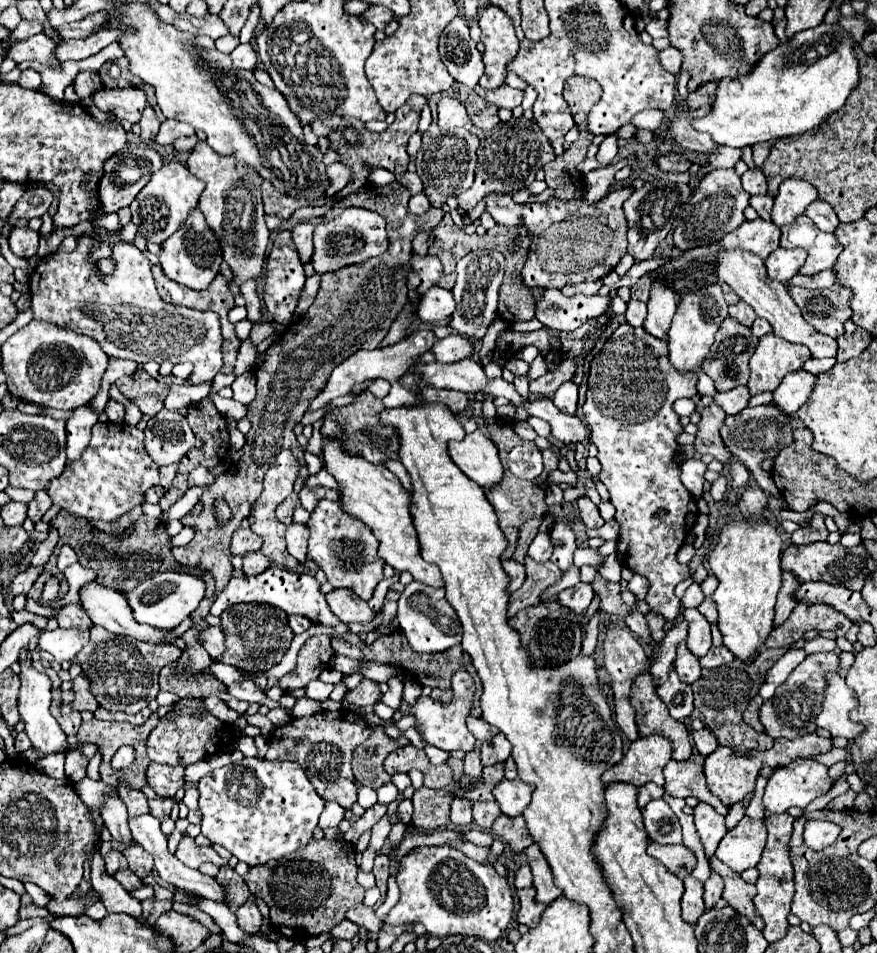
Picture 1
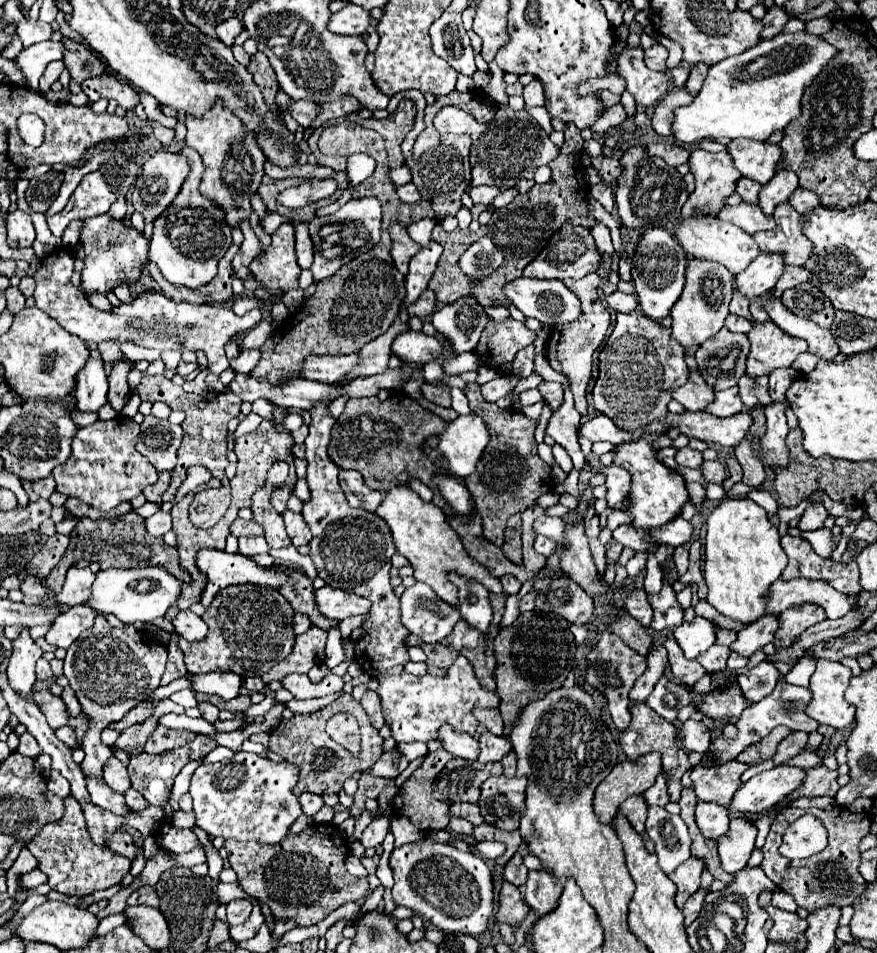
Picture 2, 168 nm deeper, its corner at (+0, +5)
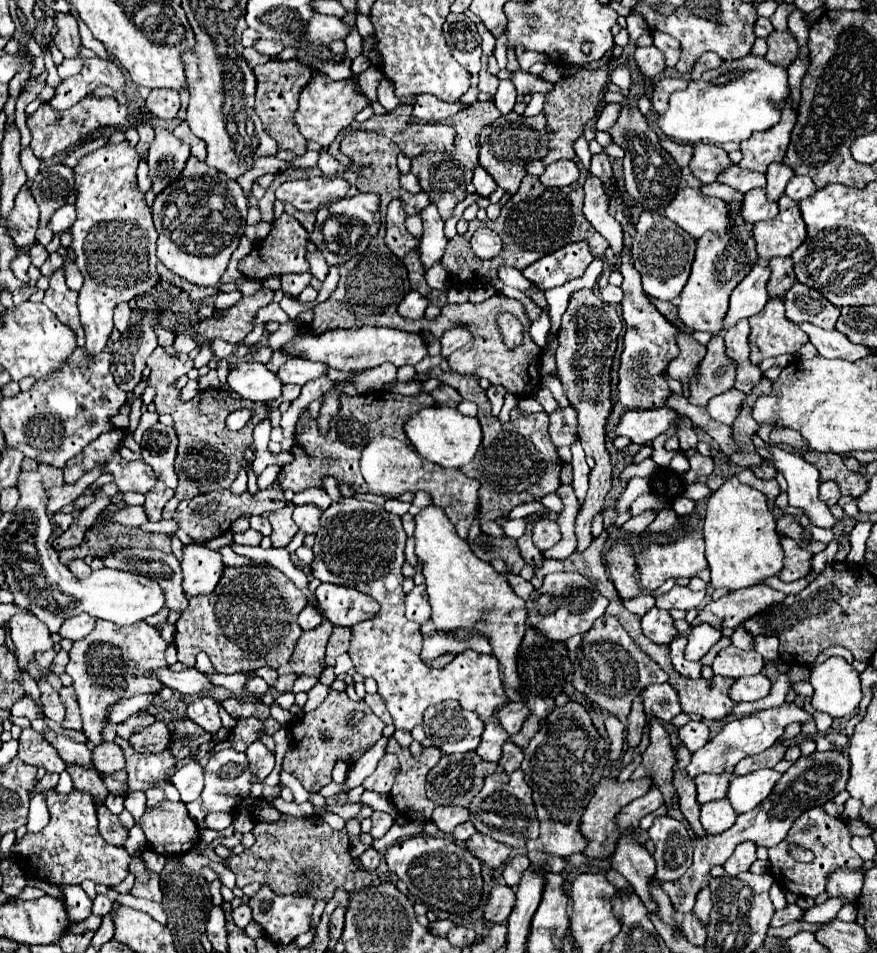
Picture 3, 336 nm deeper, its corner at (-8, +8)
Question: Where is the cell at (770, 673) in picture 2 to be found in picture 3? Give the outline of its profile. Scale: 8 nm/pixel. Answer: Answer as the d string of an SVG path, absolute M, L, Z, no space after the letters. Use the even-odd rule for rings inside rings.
M754 674L738 678L728 694L734 702L756 702L768 696L768 692L770 692L770 680L764 674Z

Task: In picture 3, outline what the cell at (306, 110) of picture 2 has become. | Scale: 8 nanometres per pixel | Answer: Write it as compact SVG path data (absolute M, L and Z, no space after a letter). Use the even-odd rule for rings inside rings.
M284 60L284 62L268 62L254 68L258 88L256 88L256 114L260 116L264 130L270 138L276 140L280 150L290 150L296 156L302 156L306 152L306 140L298 132L298 128L290 122L292 114L298 108L298 94L306 86L306 82L312 78L312 70L308 66L302 66L298 60Z

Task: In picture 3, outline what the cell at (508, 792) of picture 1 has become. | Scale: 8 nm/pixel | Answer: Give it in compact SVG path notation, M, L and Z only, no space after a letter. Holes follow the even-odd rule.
M516 770L512 774L506 772L490 774L484 780L480 794L472 798L468 812L470 812L470 822L480 834L486 834L510 848L524 848L528 840L538 836L538 818L522 770Z

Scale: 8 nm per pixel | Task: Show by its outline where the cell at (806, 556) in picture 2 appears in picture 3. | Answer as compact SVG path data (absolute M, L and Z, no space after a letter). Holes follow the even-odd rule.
M782 538L780 544L784 550L784 570L780 570L778 578L782 582L794 582L794 580L804 578L810 572L812 554L790 538Z

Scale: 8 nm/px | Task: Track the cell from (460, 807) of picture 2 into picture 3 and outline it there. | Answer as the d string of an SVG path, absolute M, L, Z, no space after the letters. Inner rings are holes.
M438 806L434 810L434 814L432 814L432 822L444 834L450 834L458 824L466 822L468 818L470 818L468 816L468 810L466 808L460 808L460 806Z

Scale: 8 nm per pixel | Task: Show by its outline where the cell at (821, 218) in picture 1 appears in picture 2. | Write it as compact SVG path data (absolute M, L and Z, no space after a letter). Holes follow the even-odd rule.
M796 189L788 203L790 203L798 213L808 215L808 213L812 213L816 207L820 207L820 197L816 197L816 195L814 195L812 191L808 191L808 189Z

